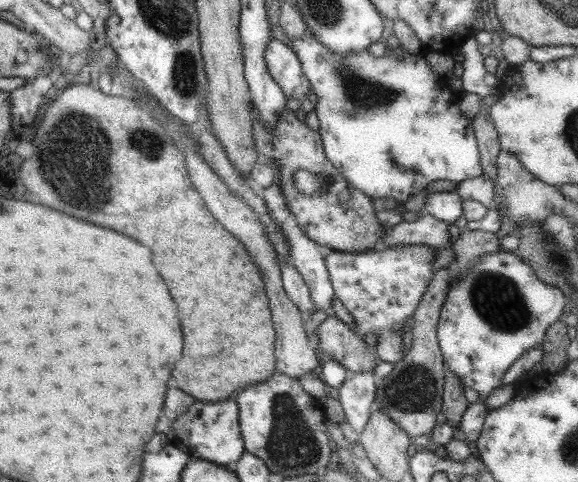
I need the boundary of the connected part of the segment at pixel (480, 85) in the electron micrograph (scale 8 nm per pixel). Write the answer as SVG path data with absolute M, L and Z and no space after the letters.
M473 35L466 38L460 49L465 54L464 72L460 78L463 83L463 93L479 95L482 99L499 94L502 81L485 70L485 58L479 52L479 43L476 37Z

